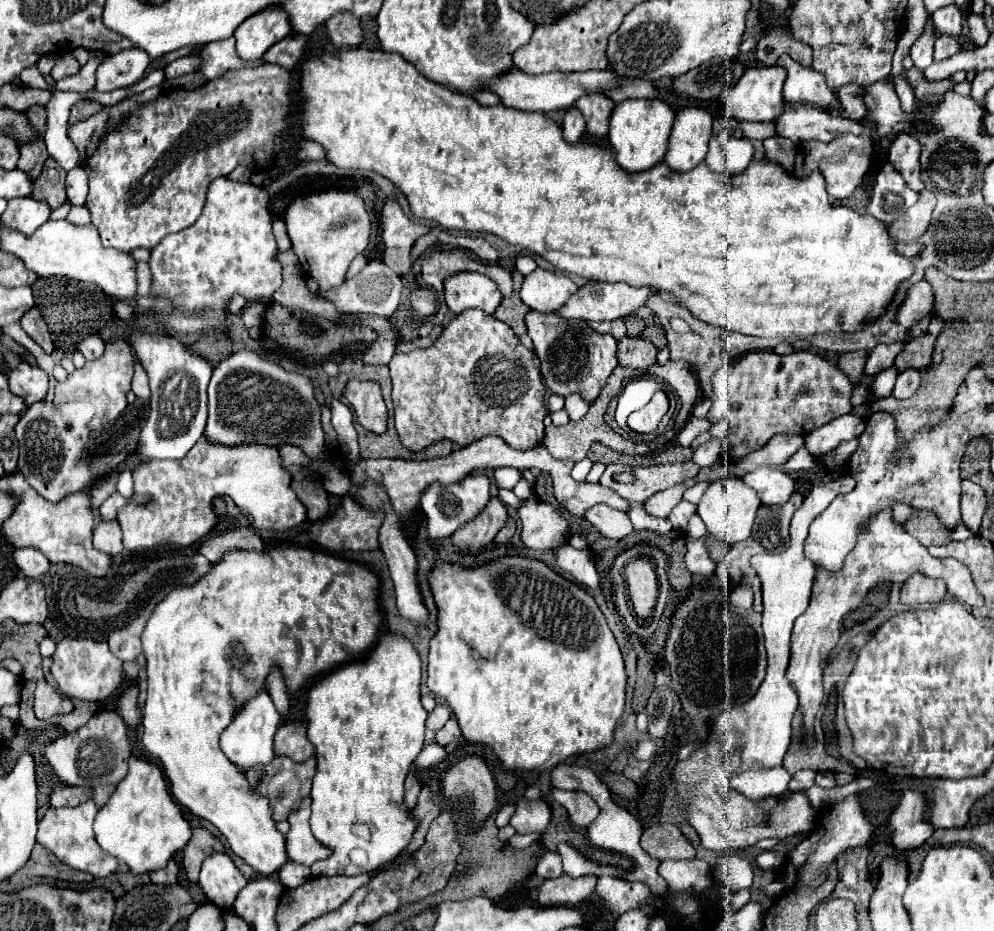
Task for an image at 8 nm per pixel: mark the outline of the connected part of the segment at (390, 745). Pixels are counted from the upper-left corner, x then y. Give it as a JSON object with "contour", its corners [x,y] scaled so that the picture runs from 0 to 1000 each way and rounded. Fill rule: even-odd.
{"contour":[[[384,678],[374,699],[346,714],[340,714],[332,723],[320,727],[310,740],[306,768],[310,772],[310,796],[316,800],[318,830],[314,839],[314,895],[332,910],[336,916],[316,927],[314,940],[360,940],[374,938],[382,929],[394,925],[414,901],[419,884],[412,871],[404,865],[406,837],[414,817],[427,800],[427,774],[431,766],[423,755],[423,704],[416,693],[402,680]],[[356,884],[368,884],[370,899],[362,899],[362,888]]]}

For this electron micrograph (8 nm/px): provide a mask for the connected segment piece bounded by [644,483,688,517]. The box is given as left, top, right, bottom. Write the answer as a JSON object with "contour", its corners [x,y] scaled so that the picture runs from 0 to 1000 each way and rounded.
{"contour":[[[684,519],[684,521],[678,521],[674,525],[668,525],[660,532],[656,532],[648,540],[650,551],[654,551],[656,555],[672,555],[674,549],[686,538],[686,532],[688,532],[690,525],[692,525],[692,519]]]}

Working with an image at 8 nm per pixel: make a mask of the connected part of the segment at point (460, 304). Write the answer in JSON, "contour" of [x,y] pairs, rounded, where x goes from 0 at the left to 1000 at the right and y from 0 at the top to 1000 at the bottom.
{"contour":[[[457,293],[447,302],[447,321],[451,332],[459,338],[469,332],[485,332],[497,338],[505,317],[497,302],[485,293]]]}

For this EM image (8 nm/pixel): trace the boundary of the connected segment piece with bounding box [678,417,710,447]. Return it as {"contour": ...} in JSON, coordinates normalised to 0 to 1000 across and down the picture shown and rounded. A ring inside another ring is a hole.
{"contour":[[[694,448],[694,452],[690,454],[690,459],[688,459],[688,461],[684,463],[684,467],[682,467],[682,476],[688,478],[688,480],[694,480],[696,474],[698,474],[704,465],[708,465],[708,463],[712,463],[712,461],[714,461],[714,452],[712,452],[712,450]]]}

